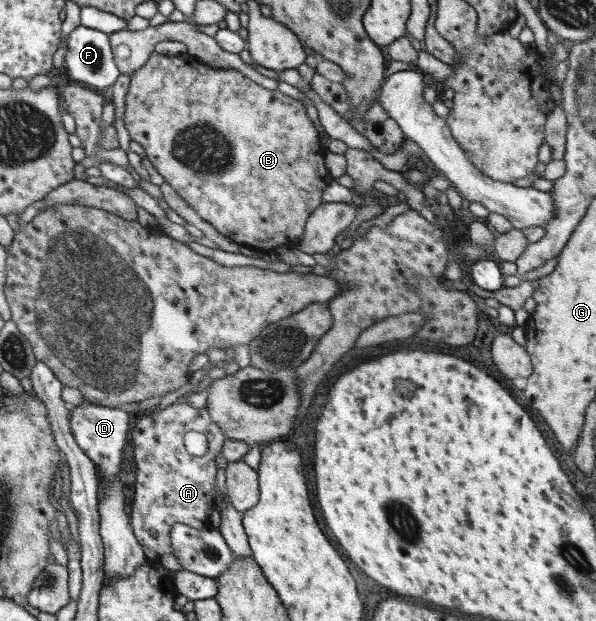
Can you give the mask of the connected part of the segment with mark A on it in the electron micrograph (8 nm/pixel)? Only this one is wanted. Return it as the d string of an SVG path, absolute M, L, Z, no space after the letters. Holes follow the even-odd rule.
M189 402L175 403L164 410L156 409L143 415L137 419L131 434L137 468L134 503L130 511L134 535L159 558L173 555L170 530L175 523L196 529L213 529L208 522L208 509L215 507L215 458L222 452L227 438L222 435L206 407L196 408ZM188 431L198 431L208 437L208 454L202 457L188 455L184 449L184 433Z

